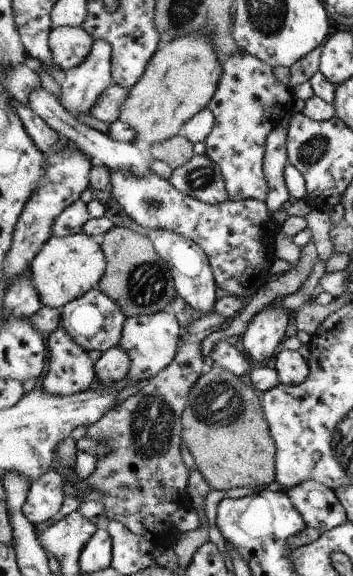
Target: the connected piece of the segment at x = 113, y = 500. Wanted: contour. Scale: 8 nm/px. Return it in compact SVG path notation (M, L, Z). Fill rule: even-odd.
M210 312L192 322L184 329L181 336L180 350L175 355L175 361L161 373L151 377L137 394L126 398L122 404L110 410L99 422L92 424L86 430L86 438L109 445L109 453L97 458L96 469L85 480L88 491L100 492L100 503L104 506L105 516L110 520L118 520L123 526L130 528L136 535L143 536L156 547L170 548L180 542L181 532L171 515L178 511L180 504L192 504L187 485L190 470L182 462L180 444L183 434L183 414L189 404L189 394L202 374L202 356L200 342L216 330L220 329L225 319L219 314Z

